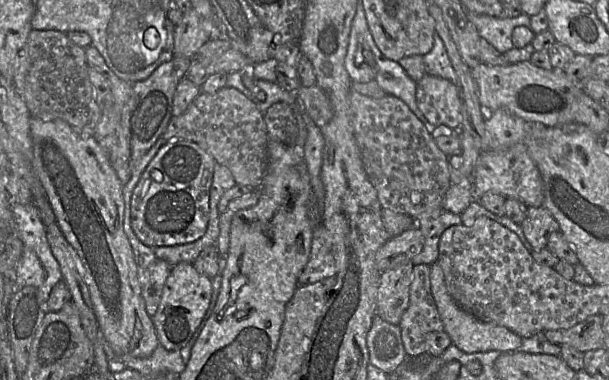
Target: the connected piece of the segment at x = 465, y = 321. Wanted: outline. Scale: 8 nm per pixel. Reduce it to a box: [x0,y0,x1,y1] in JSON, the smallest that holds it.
[430,262,522,353]

